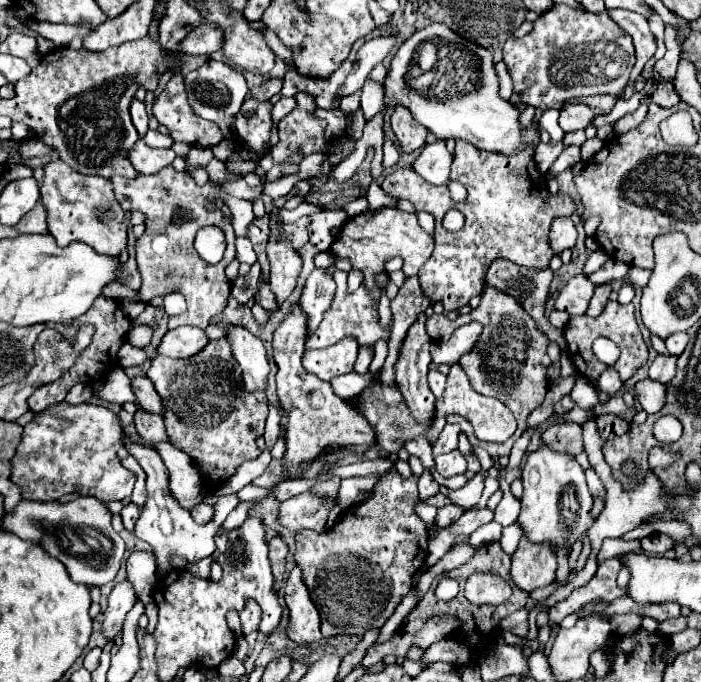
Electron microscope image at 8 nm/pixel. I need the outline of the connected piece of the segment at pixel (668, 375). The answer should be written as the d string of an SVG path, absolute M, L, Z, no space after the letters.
M659 354L653 360L653 364L649 366L649 378L655 380L655 382L667 384L675 376L675 364L677 364L675 356L661 356Z

